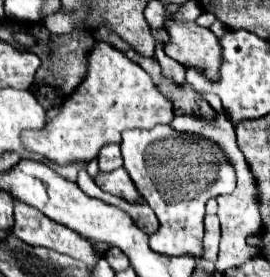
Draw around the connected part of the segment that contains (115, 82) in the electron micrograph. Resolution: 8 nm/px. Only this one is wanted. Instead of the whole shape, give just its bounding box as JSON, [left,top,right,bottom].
[22,41,172,165]

